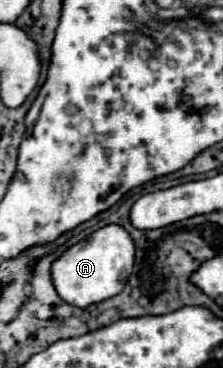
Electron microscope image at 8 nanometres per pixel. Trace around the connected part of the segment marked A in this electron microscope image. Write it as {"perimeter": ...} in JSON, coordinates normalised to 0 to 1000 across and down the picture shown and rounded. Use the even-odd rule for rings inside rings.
{"perimeter":[[[480,609],[381,652],[300,674],[238,717],[229,717],[229,755],[256,799],[318,832],[390,837],[399,826],[462,821],[534,799],[587,750],[605,701],[605,663],[561,620],[525,609]]]}

